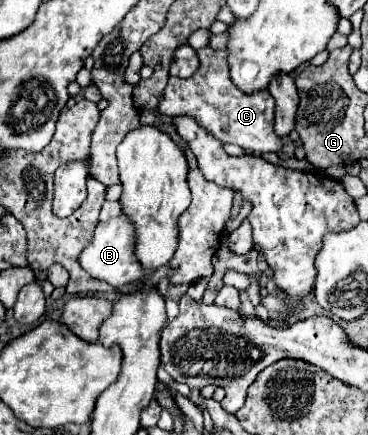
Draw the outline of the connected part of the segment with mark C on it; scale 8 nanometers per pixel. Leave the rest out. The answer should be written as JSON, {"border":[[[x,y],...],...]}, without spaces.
{"border":[[[211,46],[199,50],[201,66],[191,78],[169,76],[167,88],[159,98],[159,112],[167,116],[191,116],[199,126],[207,128],[211,136],[223,144],[237,144],[251,152],[279,152],[283,142],[273,132],[275,122],[275,100],[269,90],[259,90],[259,94],[243,94],[229,76],[227,70],[227,50],[213,50]]]}

